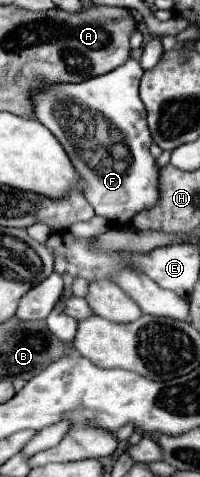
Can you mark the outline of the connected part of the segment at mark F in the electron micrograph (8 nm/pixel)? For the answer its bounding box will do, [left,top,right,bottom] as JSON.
[33,59,159,225]

